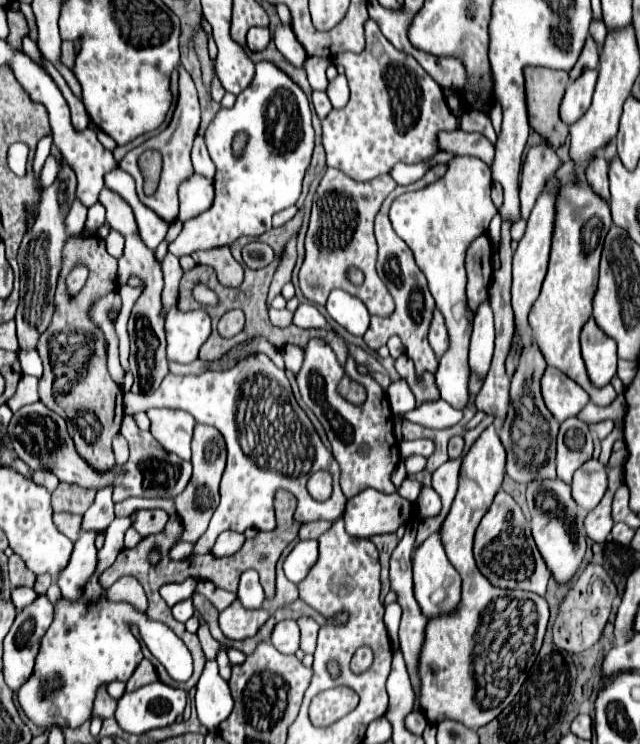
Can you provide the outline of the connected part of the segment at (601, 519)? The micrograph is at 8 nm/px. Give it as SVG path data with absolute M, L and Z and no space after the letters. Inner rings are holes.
M616 460L612 462L610 466L610 488L608 492L604 494L602 502L592 510L588 512L586 520L584 520L584 526L586 526L586 534L588 538L592 538L594 542L604 542L614 526L614 520L612 520L612 514L610 514L610 504L612 504L612 494L616 492Z

